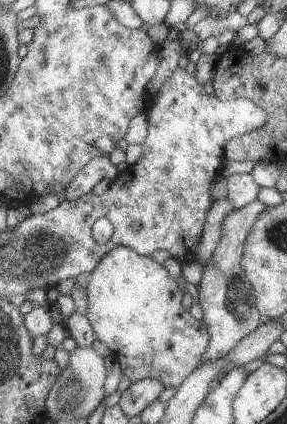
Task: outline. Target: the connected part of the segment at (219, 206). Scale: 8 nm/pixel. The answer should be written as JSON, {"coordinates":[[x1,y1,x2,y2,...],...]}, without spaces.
{"coordinates":[[225,198,212,203,208,217,200,229,200,241,196,245,196,257,200,263,205,263,212,257,212,251,214,251,214,247,218,247,218,241,222,237,222,223,226,221,224,217,230,215,230,211,234,211,234,209,236,207]]}

